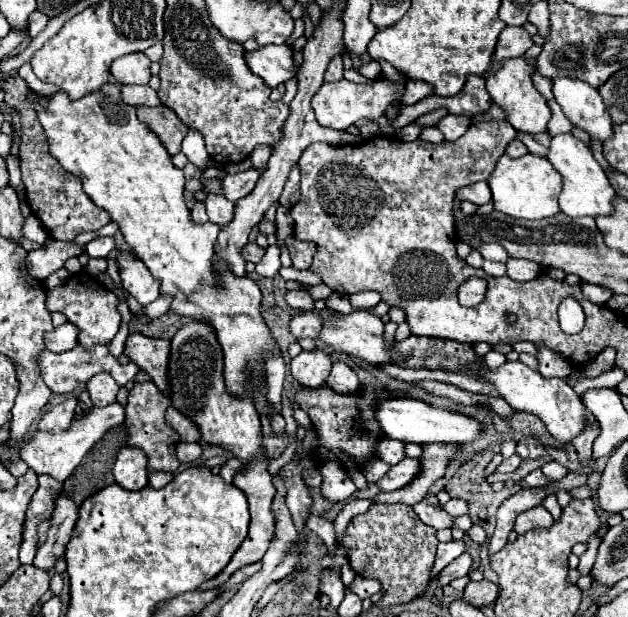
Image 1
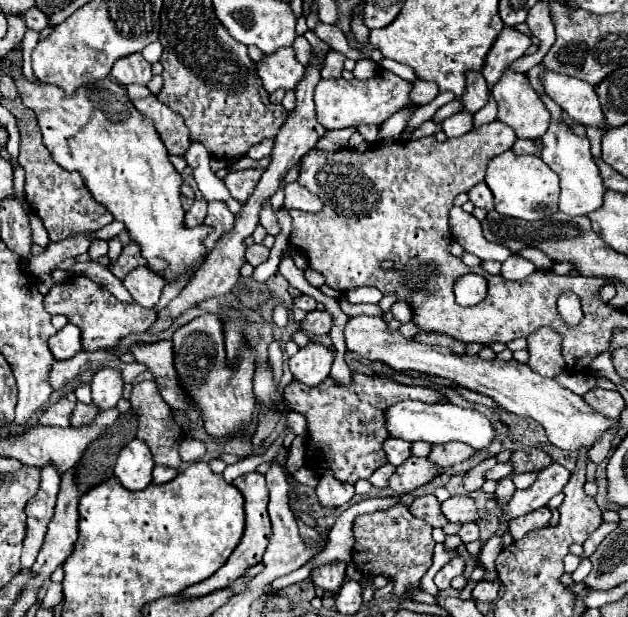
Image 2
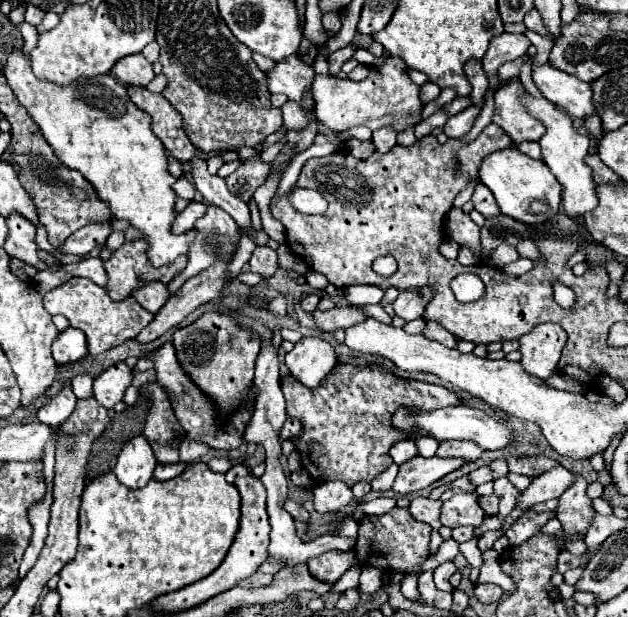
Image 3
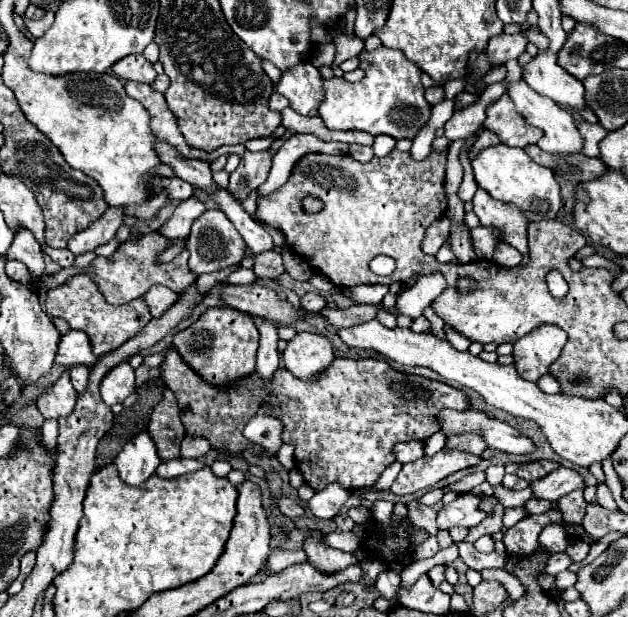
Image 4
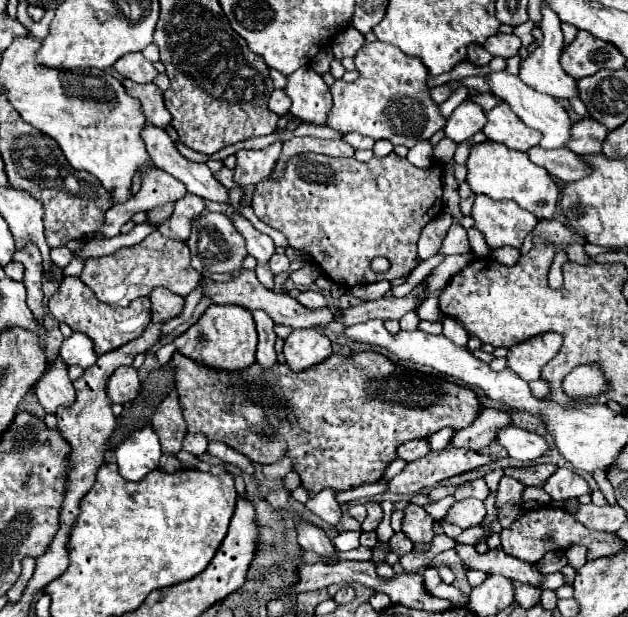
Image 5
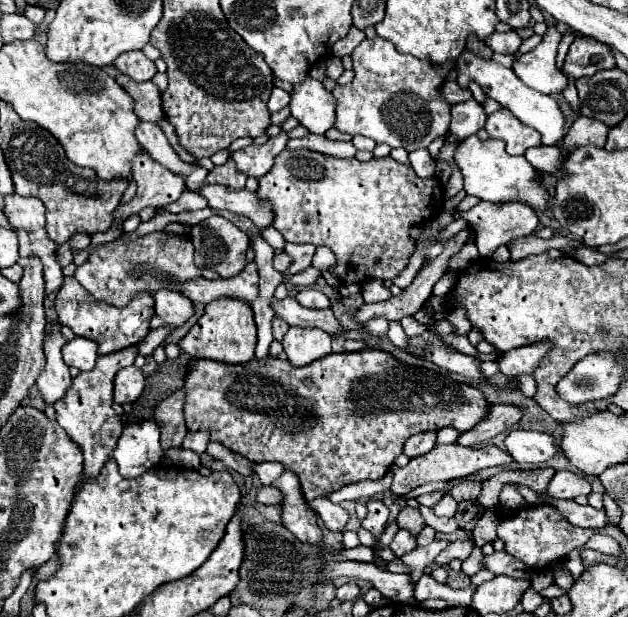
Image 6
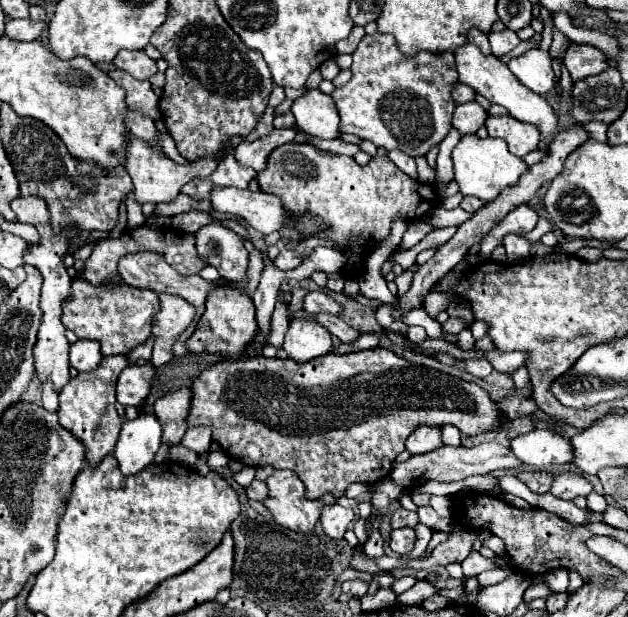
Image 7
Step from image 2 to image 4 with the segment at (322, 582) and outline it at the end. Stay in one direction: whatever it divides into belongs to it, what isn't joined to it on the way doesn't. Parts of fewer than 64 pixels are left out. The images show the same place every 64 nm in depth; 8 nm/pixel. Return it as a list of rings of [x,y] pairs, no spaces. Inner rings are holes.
[[[312,530],[304,542],[304,550],[308,554],[308,562],[322,572],[338,572],[346,566],[358,562],[354,554],[340,552],[324,544],[324,534],[320,530]]]

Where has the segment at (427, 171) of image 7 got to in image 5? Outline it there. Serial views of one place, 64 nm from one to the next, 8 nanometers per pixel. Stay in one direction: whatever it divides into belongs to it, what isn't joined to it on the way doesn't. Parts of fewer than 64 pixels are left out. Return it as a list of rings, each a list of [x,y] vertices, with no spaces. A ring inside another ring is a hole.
[[[420,140],[410,152],[408,152],[408,162],[414,164],[416,168],[430,168],[430,164],[434,164],[434,156],[432,156],[432,146],[428,140]]]

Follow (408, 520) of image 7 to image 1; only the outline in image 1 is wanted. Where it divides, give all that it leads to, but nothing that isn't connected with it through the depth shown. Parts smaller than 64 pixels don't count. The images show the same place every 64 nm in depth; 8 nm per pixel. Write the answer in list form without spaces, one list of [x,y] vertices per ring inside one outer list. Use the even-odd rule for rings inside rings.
[[[426,496],[418,504],[414,504],[412,508],[414,508],[416,516],[424,524],[428,524],[428,526],[432,526],[436,530],[438,528],[450,528],[452,522],[454,522],[454,518],[442,510],[442,506],[440,506],[440,502],[438,502],[436,496]]]

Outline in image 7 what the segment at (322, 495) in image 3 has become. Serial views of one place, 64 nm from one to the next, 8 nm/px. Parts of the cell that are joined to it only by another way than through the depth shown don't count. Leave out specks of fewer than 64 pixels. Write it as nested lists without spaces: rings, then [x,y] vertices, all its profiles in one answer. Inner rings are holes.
[[[332,504],[332,506],[324,508],[322,518],[320,518],[324,534],[334,538],[334,540],[344,538],[344,532],[346,532],[346,528],[352,520],[354,520],[354,512],[350,508],[342,508],[338,504]]]

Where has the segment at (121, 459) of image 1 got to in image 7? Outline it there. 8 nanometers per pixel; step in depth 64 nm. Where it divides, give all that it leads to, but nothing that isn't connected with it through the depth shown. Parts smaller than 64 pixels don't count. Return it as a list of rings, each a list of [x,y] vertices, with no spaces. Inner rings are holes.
[[[154,412],[140,414],[136,420],[124,422],[114,446],[114,456],[118,458],[124,476],[138,474],[154,460],[160,446],[160,436],[162,428]]]

